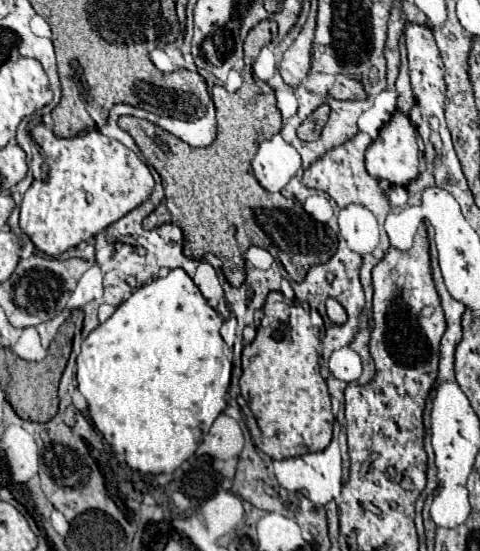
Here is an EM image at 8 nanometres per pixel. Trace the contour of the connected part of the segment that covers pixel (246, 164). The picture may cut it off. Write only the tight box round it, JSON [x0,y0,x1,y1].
[119,19,337,286]

